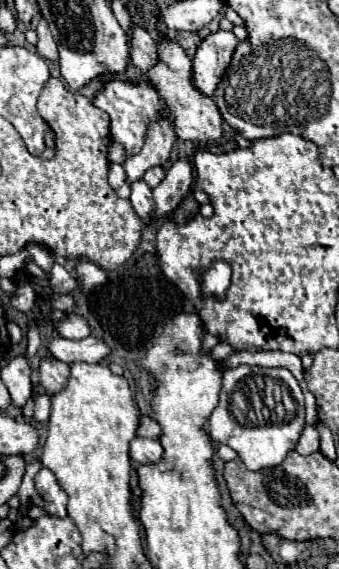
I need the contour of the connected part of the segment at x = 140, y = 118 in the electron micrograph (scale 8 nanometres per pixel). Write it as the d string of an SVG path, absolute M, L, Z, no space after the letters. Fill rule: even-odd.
M109 81L93 99L93 105L103 109L111 117L111 137L121 143L127 155L135 155L141 149L141 141L145 139L145 125L157 117L157 109L161 109L161 97L151 85L133 85L127 81Z

